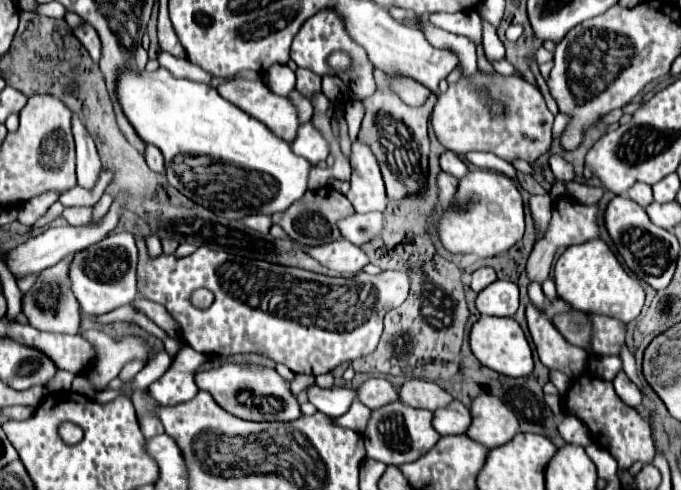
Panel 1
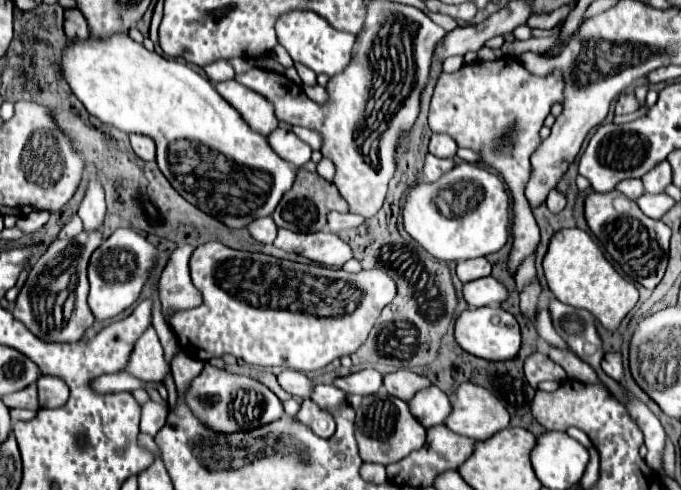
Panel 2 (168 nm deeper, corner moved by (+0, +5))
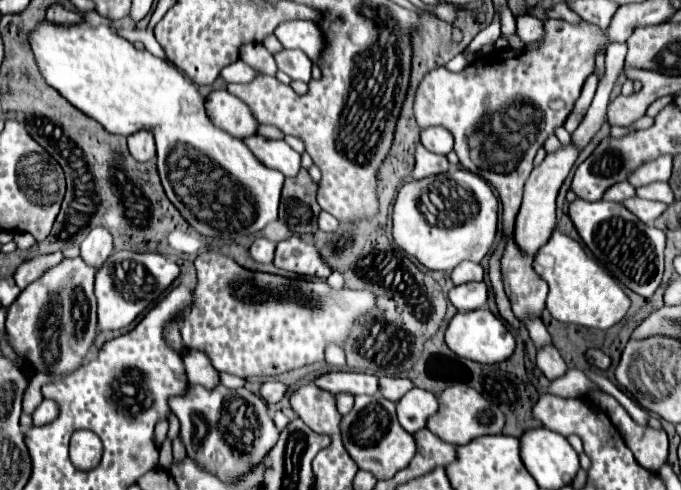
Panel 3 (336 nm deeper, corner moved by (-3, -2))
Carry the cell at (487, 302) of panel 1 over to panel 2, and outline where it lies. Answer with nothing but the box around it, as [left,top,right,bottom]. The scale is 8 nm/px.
[463,275,509,307]

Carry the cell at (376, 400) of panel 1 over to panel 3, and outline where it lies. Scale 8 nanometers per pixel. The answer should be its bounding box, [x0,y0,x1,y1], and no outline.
[314,372,378,394]

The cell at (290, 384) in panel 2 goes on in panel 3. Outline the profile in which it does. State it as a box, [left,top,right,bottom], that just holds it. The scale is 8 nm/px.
[258,382,286,404]

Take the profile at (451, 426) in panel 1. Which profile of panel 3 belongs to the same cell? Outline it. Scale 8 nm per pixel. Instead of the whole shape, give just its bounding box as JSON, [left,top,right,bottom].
[396,388,436,434]

